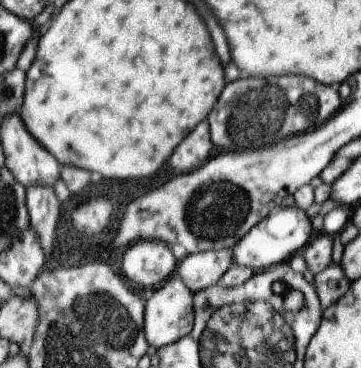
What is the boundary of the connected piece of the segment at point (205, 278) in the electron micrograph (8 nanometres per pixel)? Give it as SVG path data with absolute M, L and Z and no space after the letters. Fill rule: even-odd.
M231 248L184 254L177 265L177 277L193 293L218 284L230 266Z

